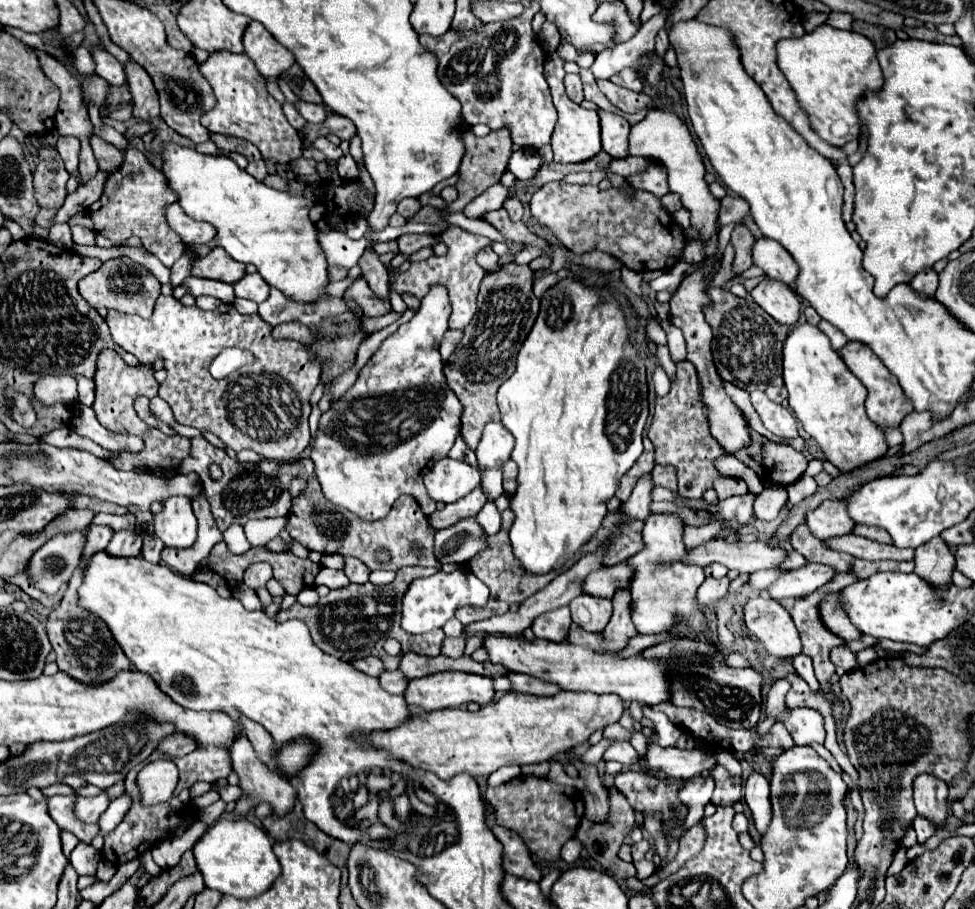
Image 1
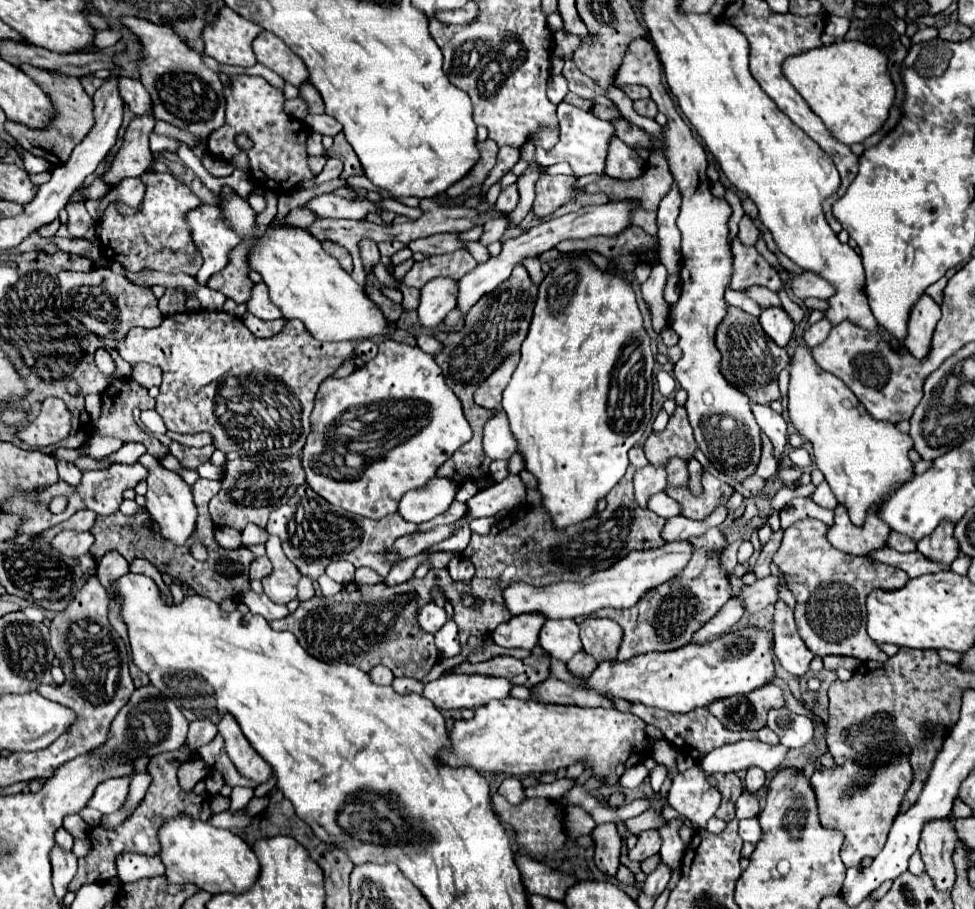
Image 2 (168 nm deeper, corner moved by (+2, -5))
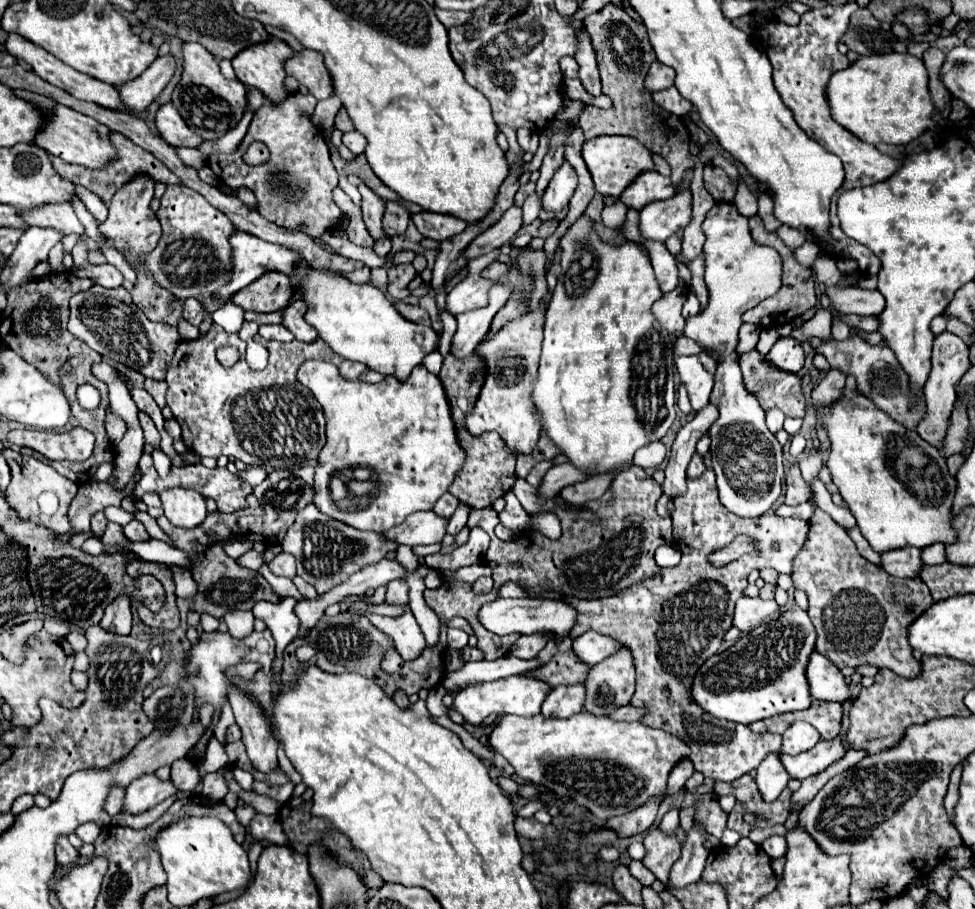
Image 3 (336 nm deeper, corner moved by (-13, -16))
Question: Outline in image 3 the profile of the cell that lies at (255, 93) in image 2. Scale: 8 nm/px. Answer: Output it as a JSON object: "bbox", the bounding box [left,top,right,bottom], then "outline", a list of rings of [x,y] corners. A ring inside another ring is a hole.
{"bbox":[208,92,342,238],"outline":[[[300,92],[290,94],[280,104],[260,106],[254,112],[250,128],[238,150],[232,154],[212,154],[208,156],[208,164],[212,172],[232,190],[232,196],[240,188],[252,190],[260,216],[288,230],[302,228],[312,238],[318,238],[334,228],[342,210],[332,200],[332,190],[338,186],[338,172],[330,162],[322,130],[312,122],[314,106],[316,98]],[[254,140],[264,142],[270,150],[268,162],[260,166],[248,166],[242,160],[242,154]]]}

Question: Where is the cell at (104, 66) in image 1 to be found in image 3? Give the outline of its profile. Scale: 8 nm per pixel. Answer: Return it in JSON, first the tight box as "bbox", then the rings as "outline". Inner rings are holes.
{"bbox":[156,104,204,148],"outline":[[[172,104],[160,106],[160,110],[156,112],[156,126],[158,126],[160,136],[172,146],[198,148],[204,142],[200,136],[196,136],[196,132],[188,128],[188,124],[184,124],[182,116],[176,112]]]}

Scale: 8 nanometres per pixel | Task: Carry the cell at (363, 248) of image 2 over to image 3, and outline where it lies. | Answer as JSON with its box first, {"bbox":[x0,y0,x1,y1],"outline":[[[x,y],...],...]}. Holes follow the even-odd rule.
{"bbox":[358,184,386,240],"outline":[[[366,184],[358,186],[360,194],[362,194],[362,214],[364,214],[364,222],[366,228],[370,232],[370,236],[374,240],[384,238],[386,234],[382,232],[382,214],[384,214],[384,200],[380,196],[376,196]]]}

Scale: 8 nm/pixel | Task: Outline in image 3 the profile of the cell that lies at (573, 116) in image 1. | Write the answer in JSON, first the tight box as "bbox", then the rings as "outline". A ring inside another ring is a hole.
{"bbox":[582,136,654,198],"outline":[[[598,136],[594,140],[588,140],[584,142],[582,156],[594,178],[596,192],[612,198],[618,198],[642,172],[654,170],[652,152],[636,138],[628,138],[628,136]]]}

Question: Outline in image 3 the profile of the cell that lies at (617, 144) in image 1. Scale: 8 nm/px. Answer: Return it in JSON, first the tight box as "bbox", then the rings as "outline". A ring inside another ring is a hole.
{"bbox":[620,172,676,210],"outline":[[[644,172],[640,174],[632,186],[628,186],[620,200],[634,210],[642,210],[646,204],[656,200],[668,200],[676,194],[676,188],[670,178],[658,174],[658,172]]]}

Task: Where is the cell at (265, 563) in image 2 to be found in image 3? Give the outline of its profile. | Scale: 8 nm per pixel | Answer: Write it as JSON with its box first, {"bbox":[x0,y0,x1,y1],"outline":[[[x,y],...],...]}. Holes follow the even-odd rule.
{"bbox":[270,554,296,578],"outline":[[[278,554],[272,562],[270,562],[270,570],[278,576],[286,576],[286,578],[294,578],[296,576],[296,562],[292,554]]]}

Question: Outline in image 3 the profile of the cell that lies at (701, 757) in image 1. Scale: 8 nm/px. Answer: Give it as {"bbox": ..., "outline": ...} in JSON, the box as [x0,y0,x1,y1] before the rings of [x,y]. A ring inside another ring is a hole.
{"bbox":[780,736,846,780],"outline":[[[836,736],[832,740],[820,740],[812,750],[802,752],[798,756],[780,756],[780,758],[792,778],[804,780],[808,776],[824,772],[830,764],[842,760],[844,754],[846,754],[844,740]]]}

